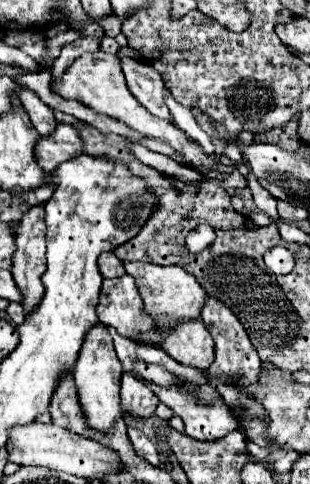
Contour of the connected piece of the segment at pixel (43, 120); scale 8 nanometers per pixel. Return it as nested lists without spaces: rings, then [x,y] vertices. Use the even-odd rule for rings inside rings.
[[[21,88],[21,104],[27,110],[27,114],[31,116],[33,126],[39,130],[41,136],[49,136],[49,132],[55,132],[57,128],[57,120],[55,120],[55,112],[53,108],[49,108],[47,104],[43,104],[35,92]]]

